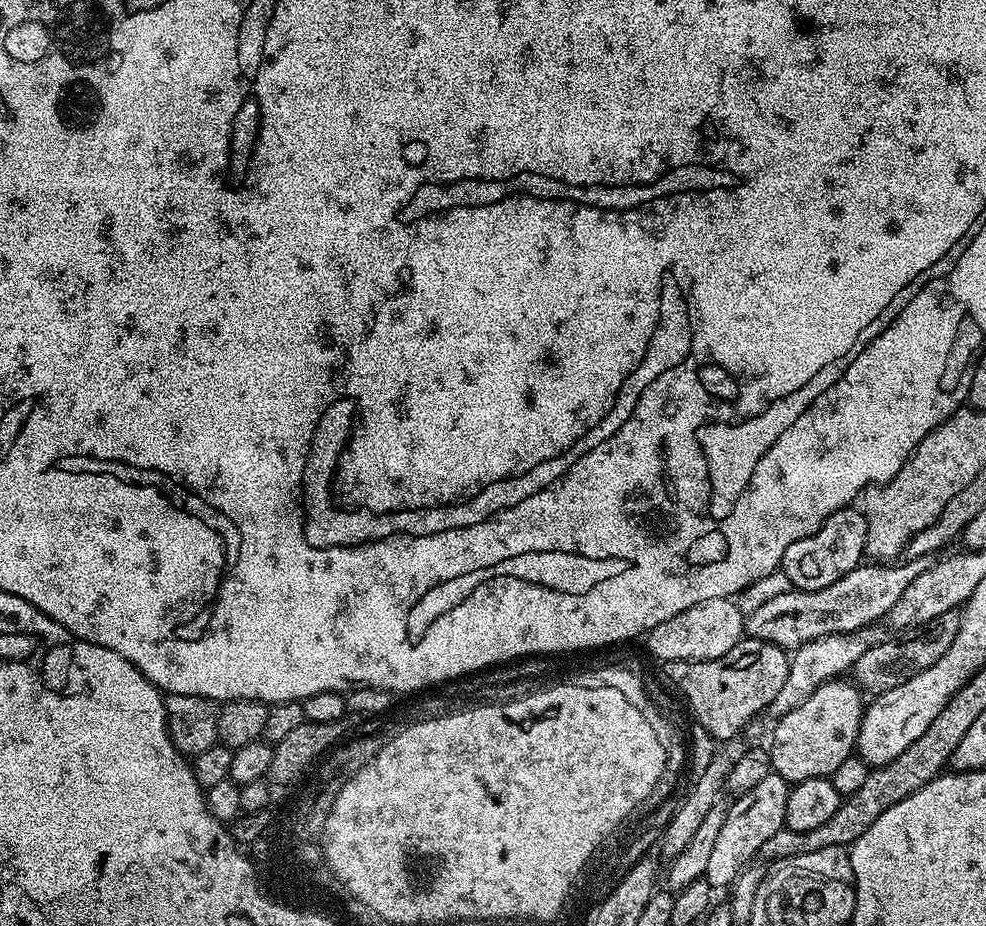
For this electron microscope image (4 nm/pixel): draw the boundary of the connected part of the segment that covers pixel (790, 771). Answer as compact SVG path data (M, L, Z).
M851 679L825 680L806 702L775 721L776 729L770 743L772 771L789 785L800 784L810 778L831 778L838 765L853 755L866 707L863 698L861 689Z

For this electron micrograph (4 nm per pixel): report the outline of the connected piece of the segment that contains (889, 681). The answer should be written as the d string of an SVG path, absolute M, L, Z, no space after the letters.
M955 610L939 614L928 623L909 627L909 632L904 632L893 640L884 638L880 644L871 646L866 654L858 658L850 669L851 679L872 696L880 696L886 690L894 690L894 686L902 686L902 682L910 682L914 674L922 674L922 670L934 666L934 662L938 662L938 658L942 658L942 654L950 650L950 642L954 642L954 634L958 634L959 625L960 612Z

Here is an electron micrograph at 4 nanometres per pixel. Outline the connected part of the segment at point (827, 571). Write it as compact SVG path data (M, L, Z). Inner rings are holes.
M849 506L839 510L814 534L786 546L786 554L782 554L779 571L790 578L793 589L802 591L821 590L837 582L843 575L859 567L865 559L866 526L868 519L859 507Z

